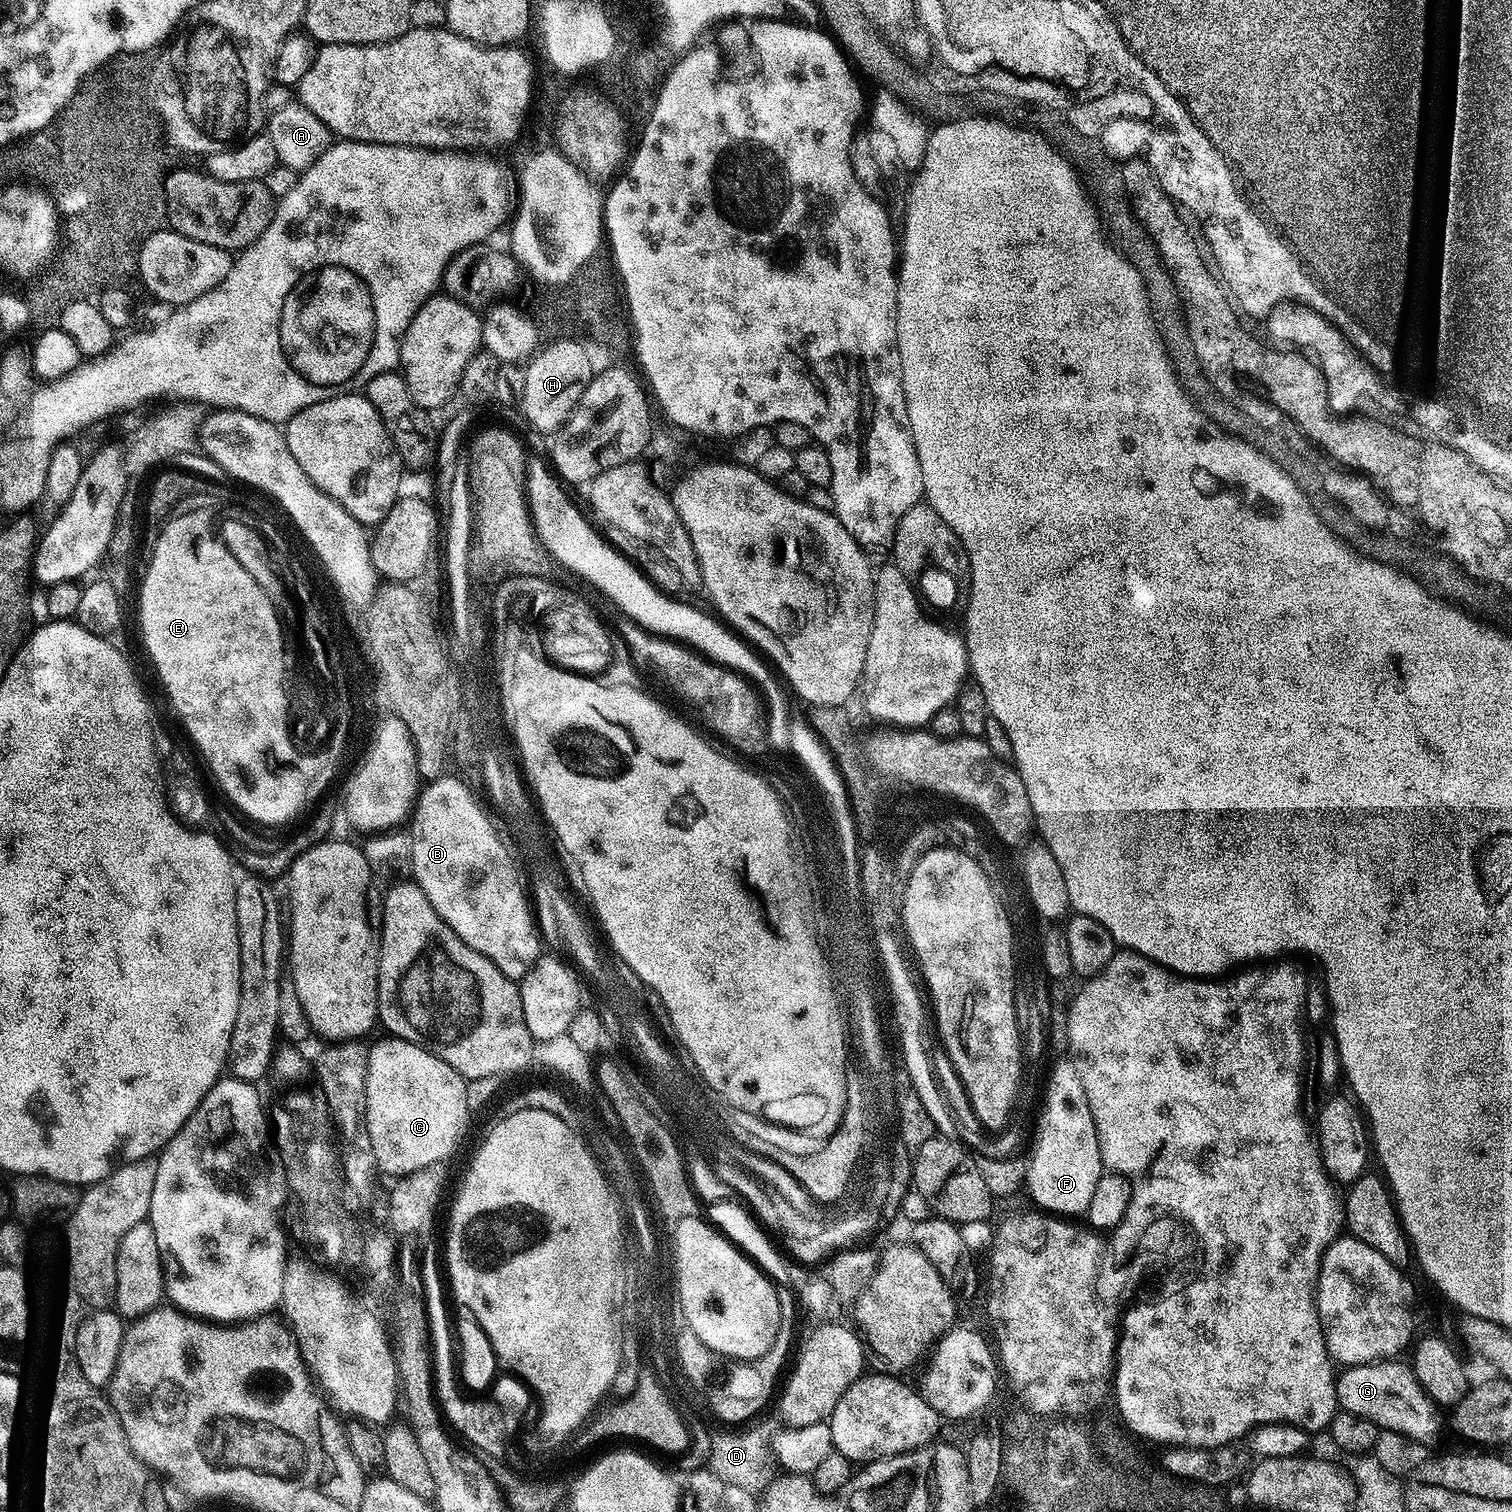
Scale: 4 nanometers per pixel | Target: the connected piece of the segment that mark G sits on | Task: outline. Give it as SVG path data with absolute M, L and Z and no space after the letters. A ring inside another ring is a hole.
M1393 1358L1378 1360L1375 1364L1345 1367L1336 1378L1336 1403L1343 1411L1358 1414L1358 1418L1374 1422L1381 1430L1389 1428L1421 1446L1427 1446L1440 1436L1441 1409L1422 1390L1411 1367L1400 1362Z

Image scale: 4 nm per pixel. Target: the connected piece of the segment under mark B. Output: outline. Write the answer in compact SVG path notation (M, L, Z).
M444 774L439 780L423 785L410 817L410 831L413 836L410 876L422 890L422 894L430 898L430 906L438 910L438 914L456 937L490 962L494 962L494 966L498 966L502 974L519 982L531 970L542 952L542 936L530 907L530 896L525 889L516 888L516 876L512 876L512 868L508 868L509 855L500 840L493 817L486 811L477 793L472 793L473 789L463 779L453 776Z

